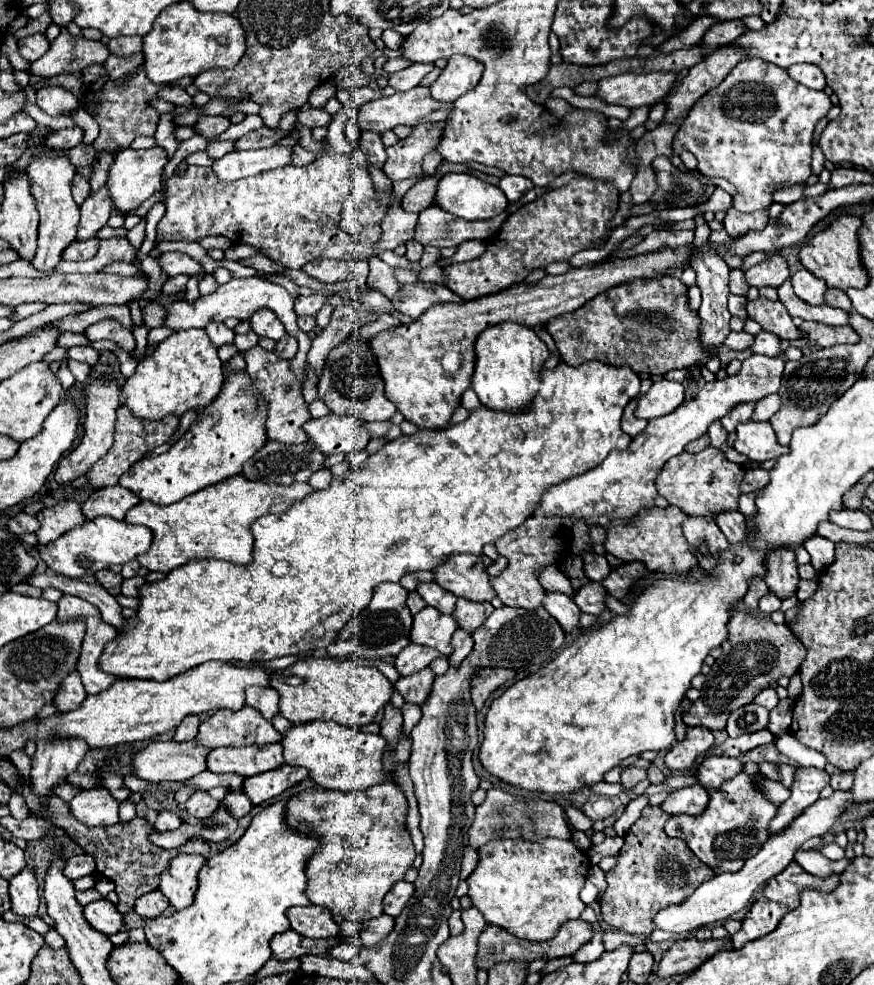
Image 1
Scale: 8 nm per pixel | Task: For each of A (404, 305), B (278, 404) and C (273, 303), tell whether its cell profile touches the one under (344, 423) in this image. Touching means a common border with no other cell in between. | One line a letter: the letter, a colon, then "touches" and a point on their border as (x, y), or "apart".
A: apart
B: touches (304, 429)
C: apart

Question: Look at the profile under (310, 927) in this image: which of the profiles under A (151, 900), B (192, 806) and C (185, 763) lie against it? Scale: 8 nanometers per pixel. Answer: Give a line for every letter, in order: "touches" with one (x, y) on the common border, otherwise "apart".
A: apart
B: apart
C: apart

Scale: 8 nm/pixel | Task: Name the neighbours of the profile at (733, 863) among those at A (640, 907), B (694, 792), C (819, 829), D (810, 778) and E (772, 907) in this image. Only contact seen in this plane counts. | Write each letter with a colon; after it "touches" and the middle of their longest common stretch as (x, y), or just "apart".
A: touches (688, 846)
B: touches (694, 814)
C: touches (745, 861)
D: touches (771, 819)
E: apart

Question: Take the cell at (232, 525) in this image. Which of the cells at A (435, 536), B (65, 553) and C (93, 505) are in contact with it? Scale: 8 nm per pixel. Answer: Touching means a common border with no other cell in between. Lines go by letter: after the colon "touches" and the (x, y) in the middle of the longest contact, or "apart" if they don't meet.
A: touches (253, 540)
B: touches (146, 527)
C: touches (130, 509)

